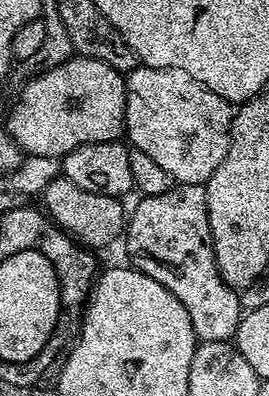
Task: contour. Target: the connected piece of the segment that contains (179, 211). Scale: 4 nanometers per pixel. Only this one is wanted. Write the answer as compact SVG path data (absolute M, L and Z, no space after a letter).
M176 183L170 191L162 191L162 195L141 196L139 200L133 209L131 206L126 221L131 268L162 283L162 287L166 287L166 291L170 291L170 295L186 307L197 342L231 342L242 316L241 294L226 284L220 268L216 266L210 219L206 211L207 188L203 184Z

